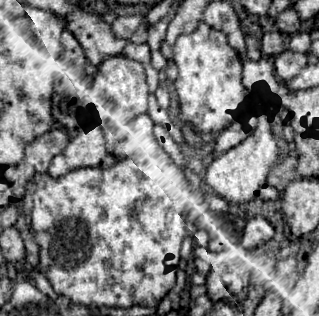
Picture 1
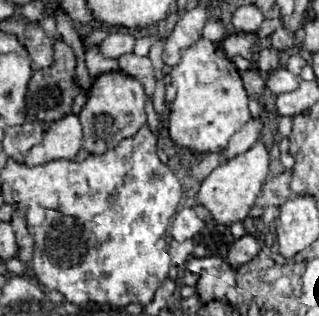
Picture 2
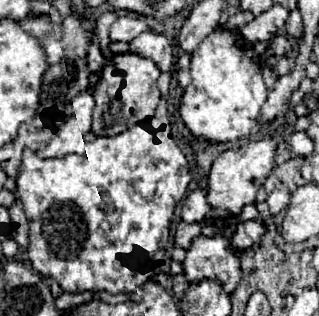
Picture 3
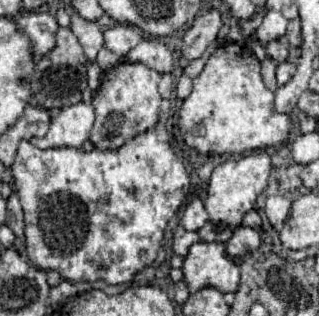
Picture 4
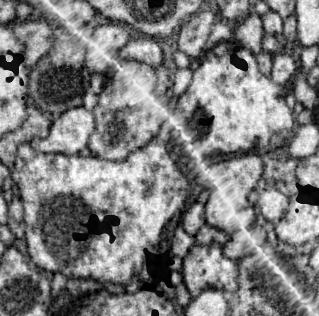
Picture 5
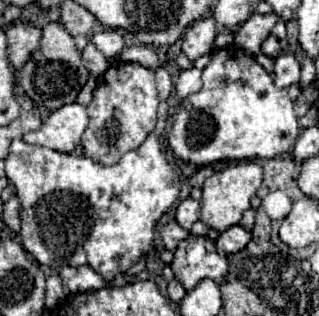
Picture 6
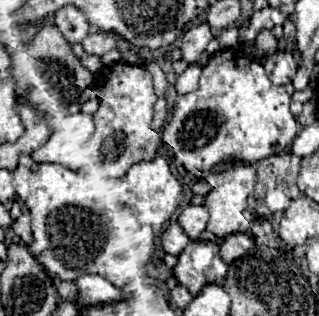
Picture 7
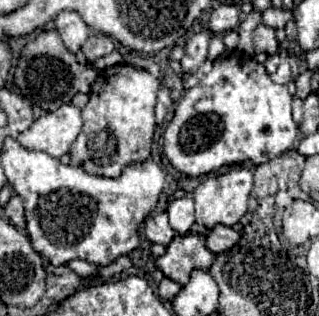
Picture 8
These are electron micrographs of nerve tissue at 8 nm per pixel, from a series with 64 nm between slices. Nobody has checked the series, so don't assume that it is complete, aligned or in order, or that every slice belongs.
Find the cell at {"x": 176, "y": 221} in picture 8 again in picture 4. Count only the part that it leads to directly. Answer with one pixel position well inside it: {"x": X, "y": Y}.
{"x": 195, "y": 216}

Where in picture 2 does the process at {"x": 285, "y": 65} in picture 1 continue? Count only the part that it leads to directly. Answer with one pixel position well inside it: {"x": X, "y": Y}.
{"x": 282, "y": 82}

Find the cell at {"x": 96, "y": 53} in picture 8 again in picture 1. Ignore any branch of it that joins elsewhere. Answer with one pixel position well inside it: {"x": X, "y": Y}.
{"x": 125, "y": 27}

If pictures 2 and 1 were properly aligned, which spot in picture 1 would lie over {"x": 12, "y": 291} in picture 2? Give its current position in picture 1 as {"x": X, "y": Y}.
{"x": 18, "y": 295}

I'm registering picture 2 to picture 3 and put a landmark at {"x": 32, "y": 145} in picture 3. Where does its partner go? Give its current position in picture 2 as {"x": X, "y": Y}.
{"x": 14, "y": 152}

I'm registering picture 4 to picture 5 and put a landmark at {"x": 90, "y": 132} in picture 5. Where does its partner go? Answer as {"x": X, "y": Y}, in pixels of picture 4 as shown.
{"x": 87, "y": 128}

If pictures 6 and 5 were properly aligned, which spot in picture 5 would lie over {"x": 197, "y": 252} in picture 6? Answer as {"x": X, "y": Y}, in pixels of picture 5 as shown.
{"x": 200, "y": 256}

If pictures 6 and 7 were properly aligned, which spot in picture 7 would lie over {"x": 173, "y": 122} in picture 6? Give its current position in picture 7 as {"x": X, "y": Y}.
{"x": 171, "y": 121}

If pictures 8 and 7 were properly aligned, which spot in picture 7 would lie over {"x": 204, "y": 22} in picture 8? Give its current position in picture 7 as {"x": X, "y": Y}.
{"x": 201, "y": 21}

